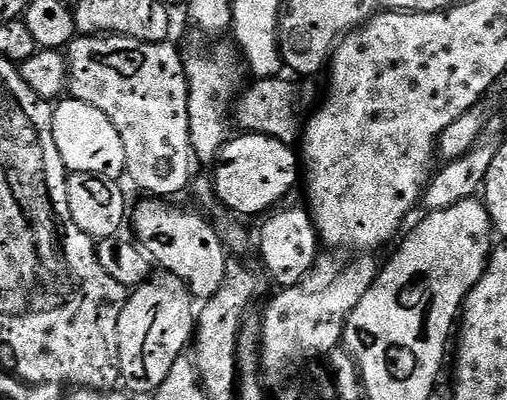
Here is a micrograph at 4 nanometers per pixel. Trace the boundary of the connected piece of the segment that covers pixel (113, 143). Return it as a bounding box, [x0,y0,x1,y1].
[54,99,126,179]

